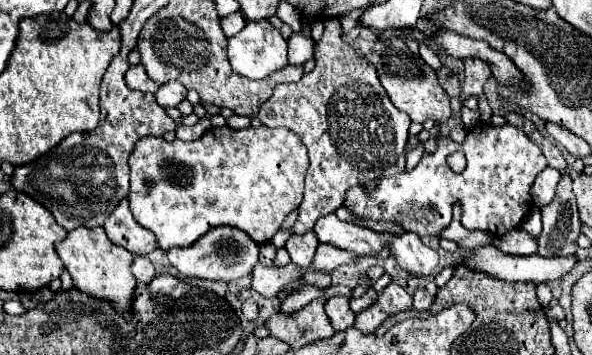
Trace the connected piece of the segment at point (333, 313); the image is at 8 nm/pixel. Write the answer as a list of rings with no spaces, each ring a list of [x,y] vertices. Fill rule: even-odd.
[[[336,295],[326,301],[326,315],[330,317],[336,331],[344,331],[354,323],[354,311],[348,307],[348,297]]]

